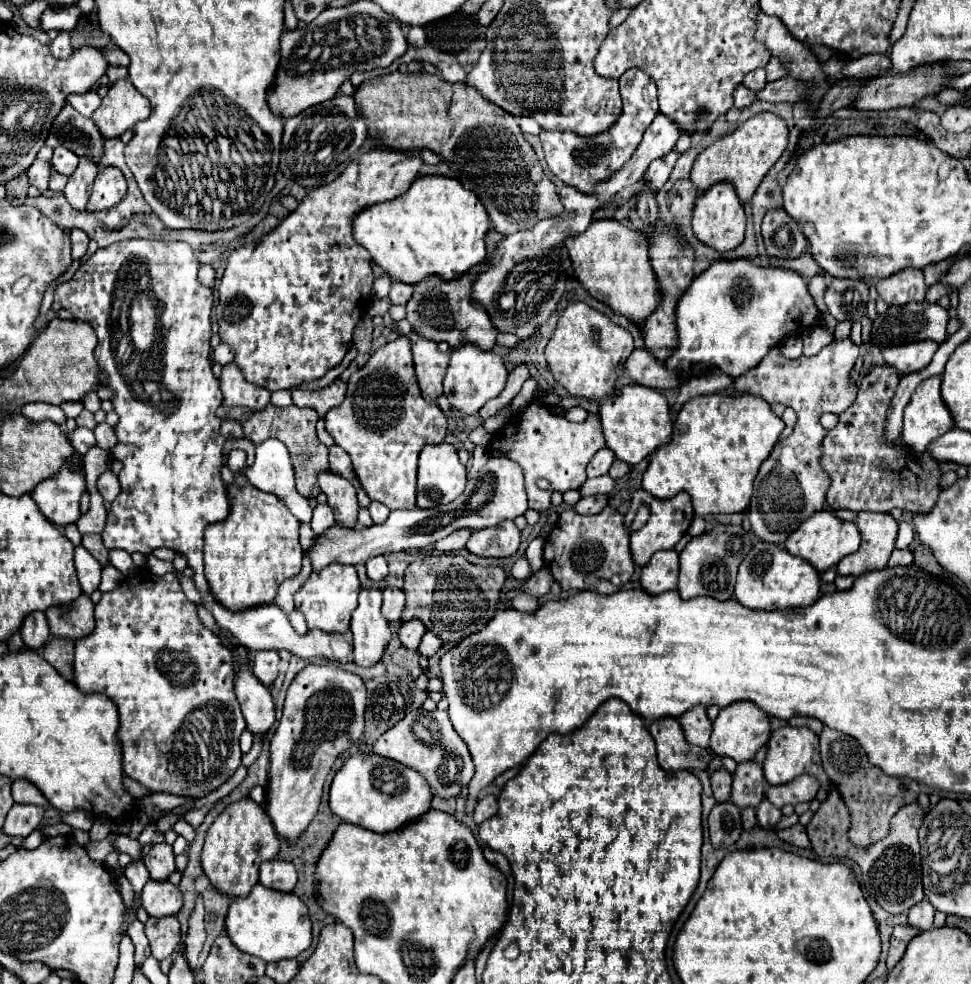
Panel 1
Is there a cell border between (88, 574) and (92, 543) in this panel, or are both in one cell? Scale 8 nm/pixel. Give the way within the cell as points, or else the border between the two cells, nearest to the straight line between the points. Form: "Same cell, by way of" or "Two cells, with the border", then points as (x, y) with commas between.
Two cells, with the border (82, 545), (87, 550), (89, 550), (89, 552), (91, 552), (91, 554), (102, 565)

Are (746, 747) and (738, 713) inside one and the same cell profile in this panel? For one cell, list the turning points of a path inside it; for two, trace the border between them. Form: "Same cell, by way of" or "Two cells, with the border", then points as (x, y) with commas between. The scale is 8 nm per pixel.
Same cell, by way of (742, 735)

